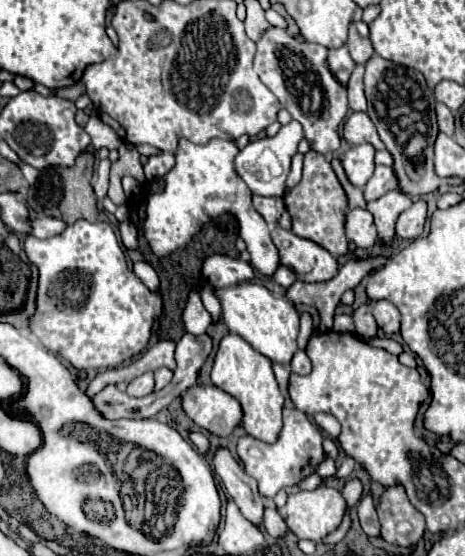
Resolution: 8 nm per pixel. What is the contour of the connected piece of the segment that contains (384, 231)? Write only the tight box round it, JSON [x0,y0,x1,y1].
[367,189,413,243]

